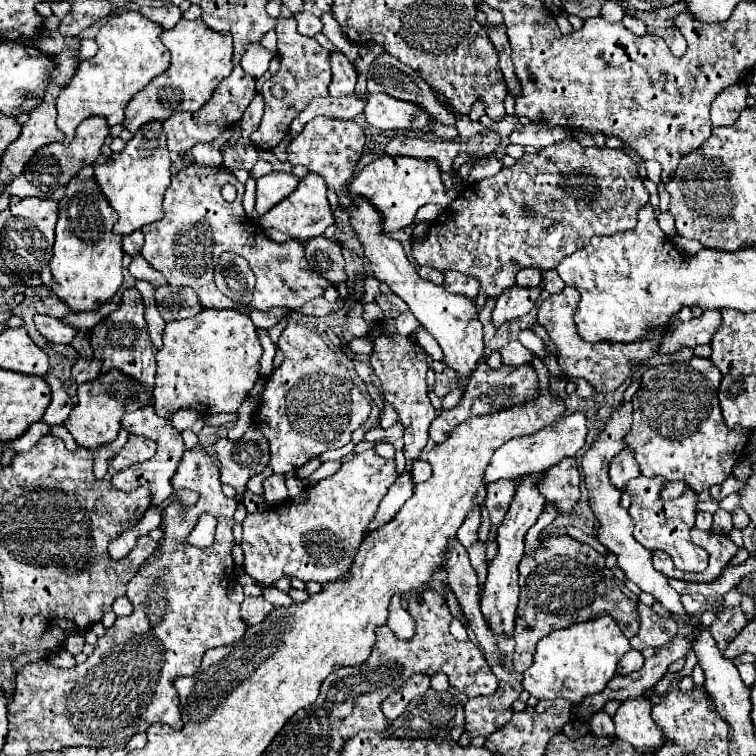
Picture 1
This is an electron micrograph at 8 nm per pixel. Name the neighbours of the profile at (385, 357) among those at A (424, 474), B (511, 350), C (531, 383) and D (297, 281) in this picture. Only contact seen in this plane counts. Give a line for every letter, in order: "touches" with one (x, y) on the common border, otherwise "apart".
A: touches (414, 461)
B: apart
C: touches (430, 424)
D: apart

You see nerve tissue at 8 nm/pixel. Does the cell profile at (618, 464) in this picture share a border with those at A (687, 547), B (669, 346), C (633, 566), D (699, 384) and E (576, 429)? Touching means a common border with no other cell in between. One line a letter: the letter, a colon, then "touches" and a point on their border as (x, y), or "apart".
A: touches (628, 481)
B: apart
C: touches (608, 472)
D: touches (635, 458)
E: apart

